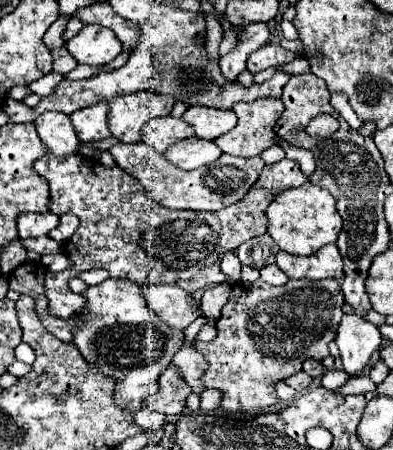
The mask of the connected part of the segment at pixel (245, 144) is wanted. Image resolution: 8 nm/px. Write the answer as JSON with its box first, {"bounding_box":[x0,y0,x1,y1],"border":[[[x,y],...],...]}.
{"bounding_box":[217,98,285,156],"border":[[[261,98],[253,102],[237,102],[233,104],[233,112],[237,114],[237,126],[217,138],[217,146],[231,156],[257,156],[269,146],[277,144],[275,122],[285,110],[283,102],[277,98]]]}

